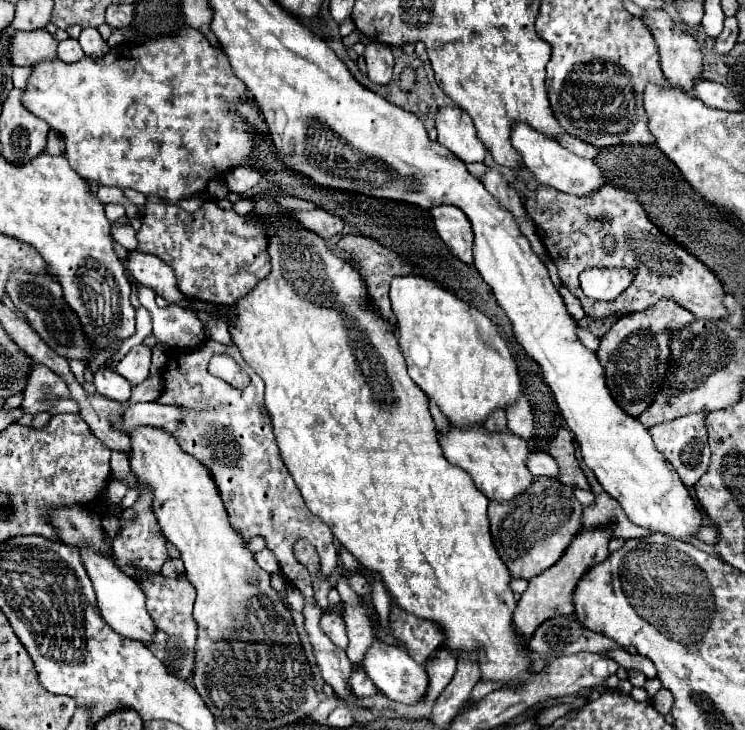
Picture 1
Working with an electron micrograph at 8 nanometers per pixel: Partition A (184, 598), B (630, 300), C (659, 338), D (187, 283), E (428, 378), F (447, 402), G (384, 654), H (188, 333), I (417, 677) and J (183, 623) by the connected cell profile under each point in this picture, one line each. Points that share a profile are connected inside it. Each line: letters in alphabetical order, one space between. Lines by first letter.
A J
B
C
D
E F
G I
H

